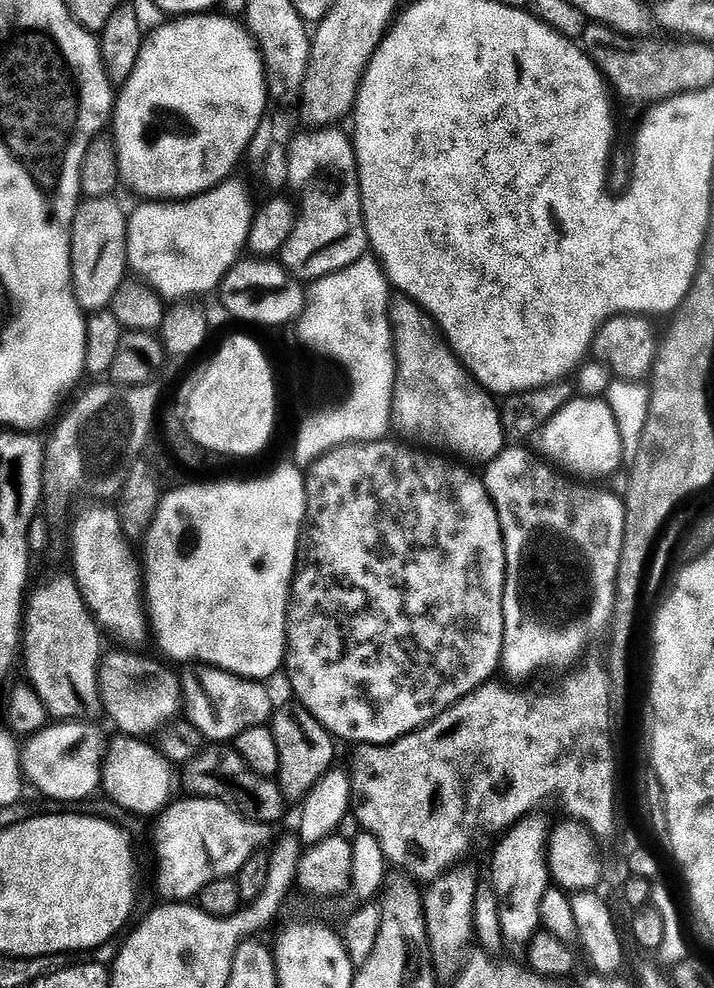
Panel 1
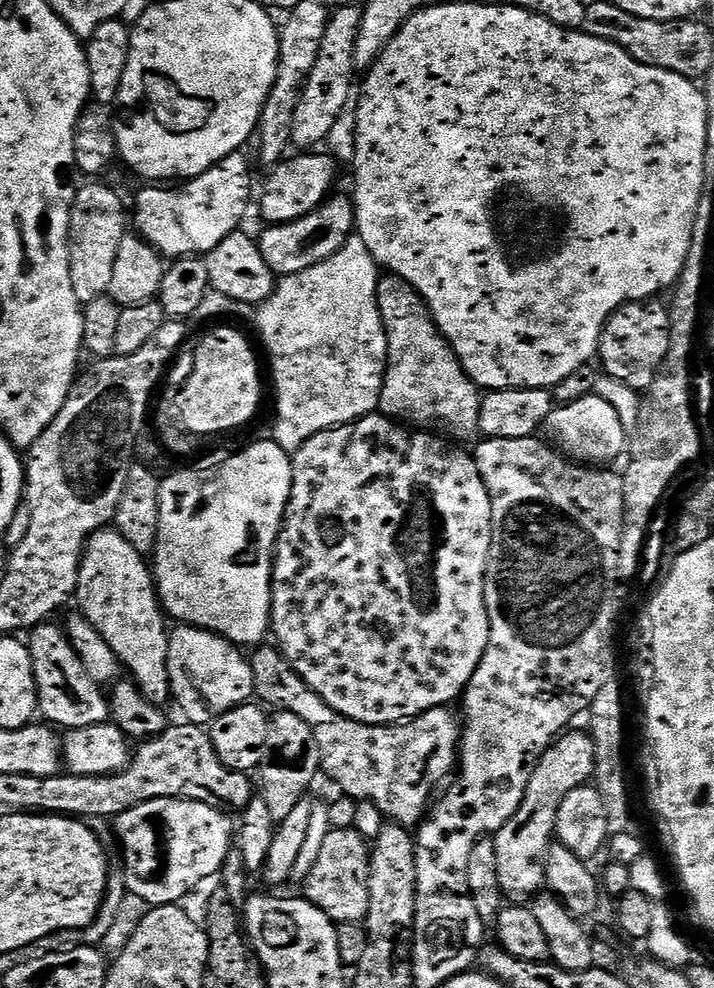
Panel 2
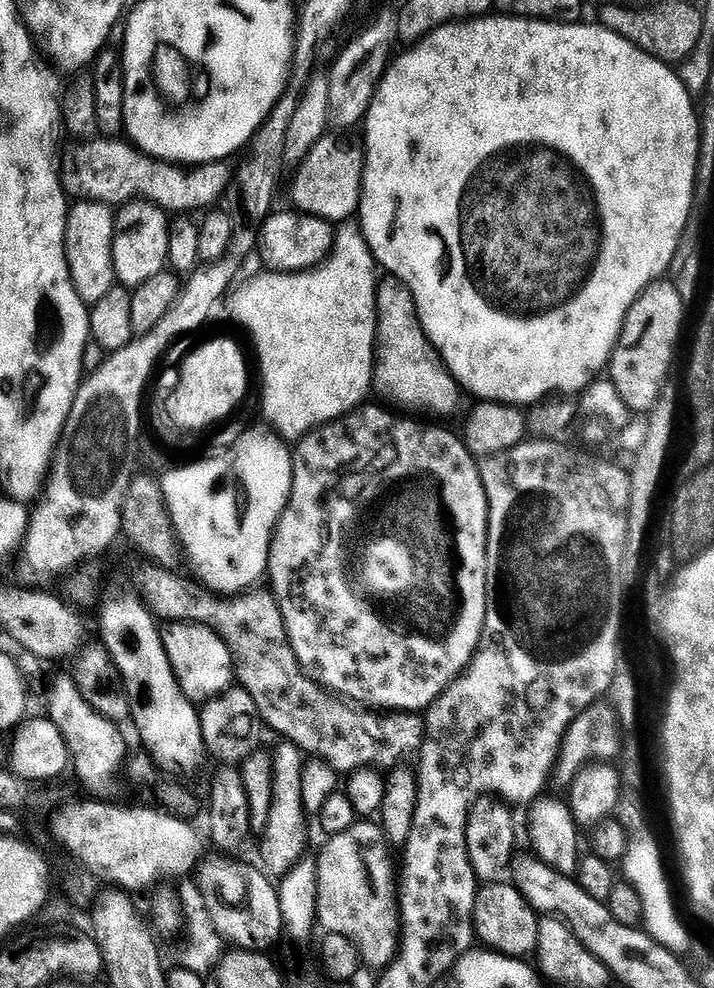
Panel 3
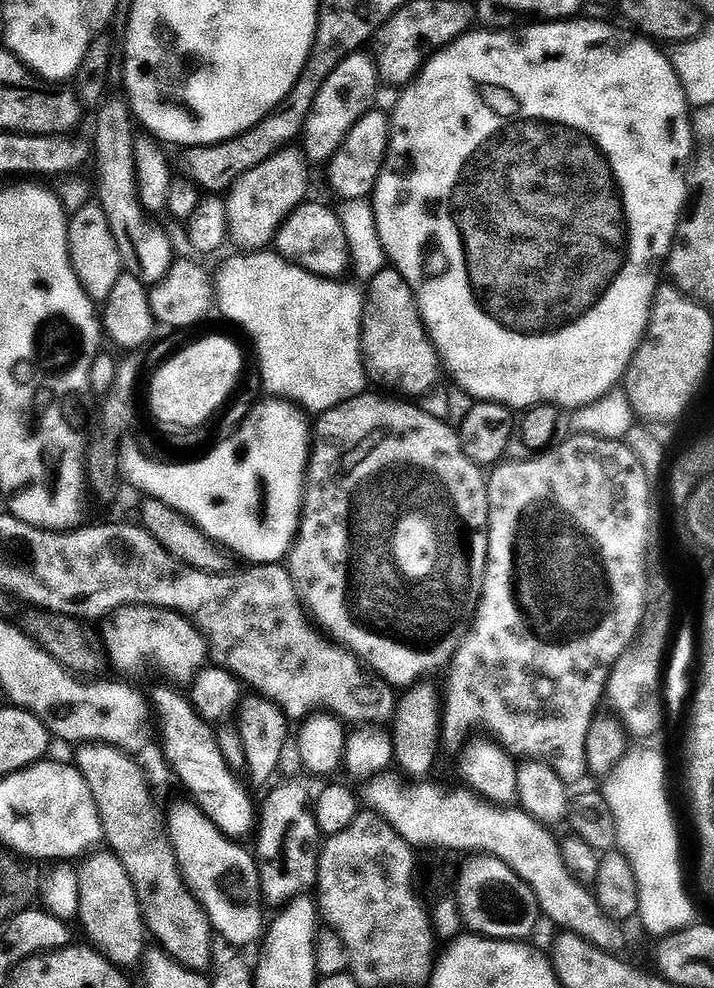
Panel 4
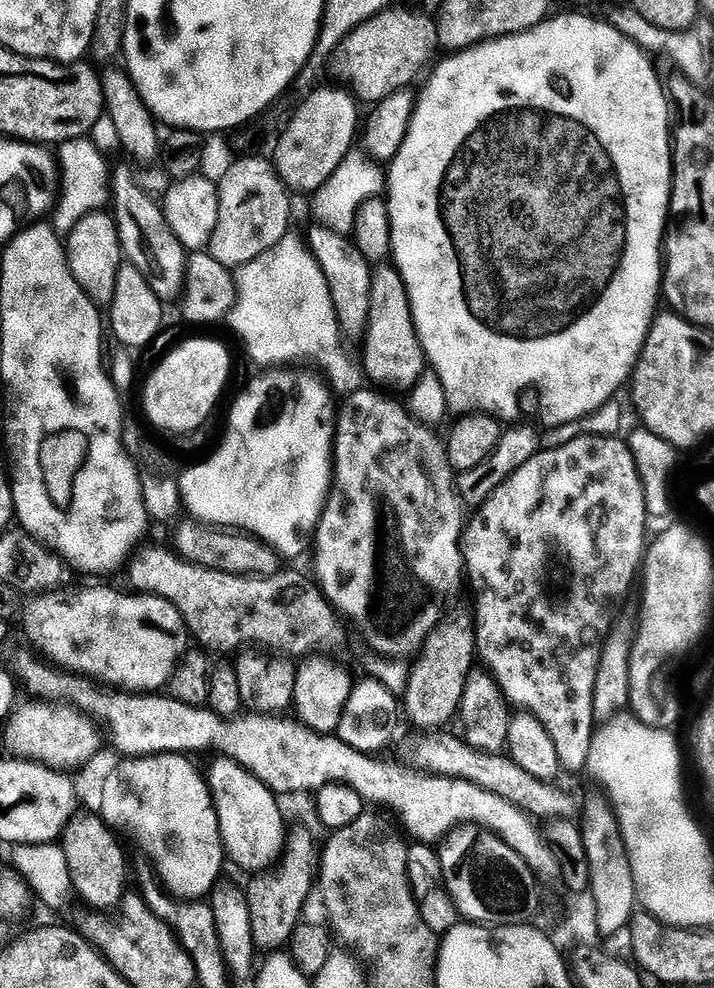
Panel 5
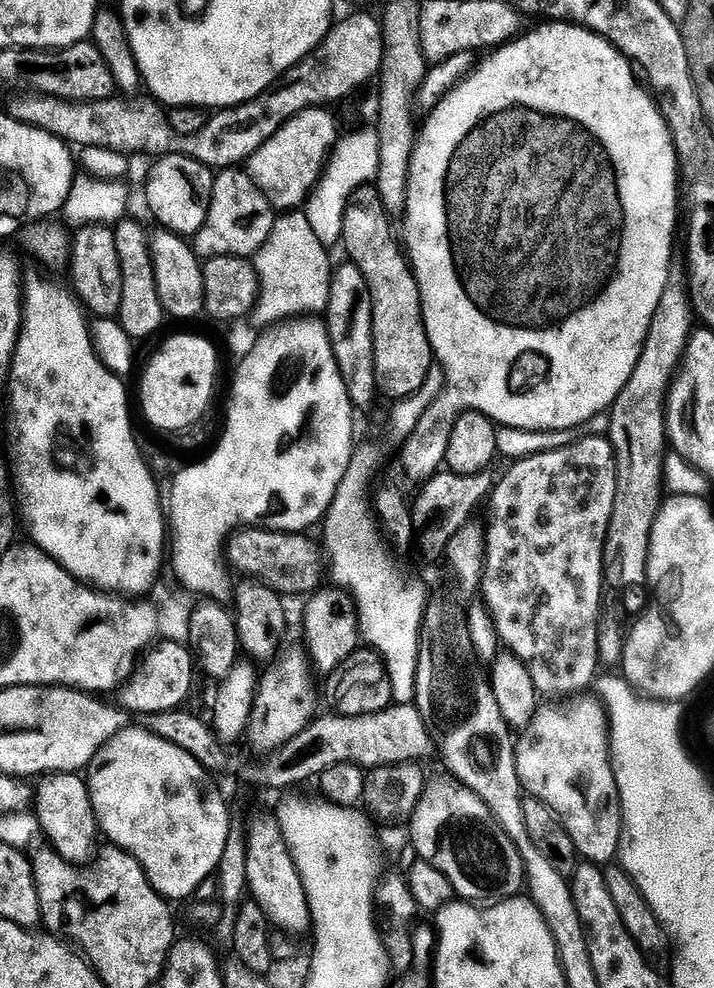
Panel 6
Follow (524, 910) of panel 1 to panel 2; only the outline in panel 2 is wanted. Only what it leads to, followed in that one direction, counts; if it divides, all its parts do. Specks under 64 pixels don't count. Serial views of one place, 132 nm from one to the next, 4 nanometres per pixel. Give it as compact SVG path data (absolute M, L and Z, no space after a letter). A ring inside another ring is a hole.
M567 731L548 748L540 758L527 786L525 798L513 819L495 833L494 841L498 856L498 882L505 897L535 897L545 887L545 868L550 857L548 847L554 844L558 809L572 790L583 787L594 775L595 744L587 731Z

